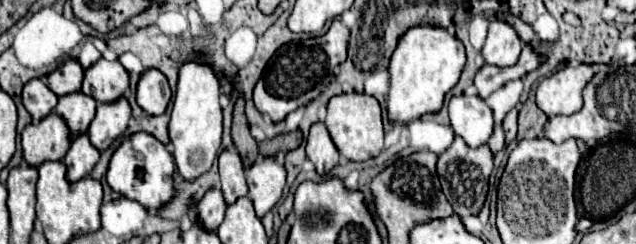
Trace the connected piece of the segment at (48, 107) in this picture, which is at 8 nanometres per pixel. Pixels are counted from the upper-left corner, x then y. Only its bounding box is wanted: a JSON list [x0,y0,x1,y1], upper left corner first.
[22,79,56,121]

